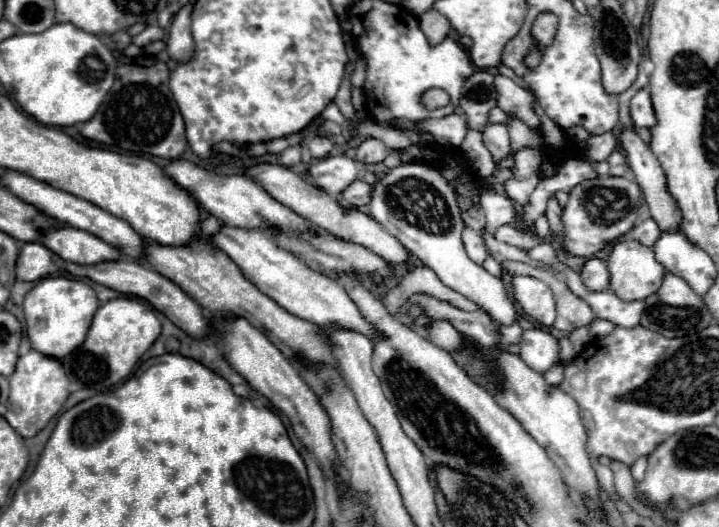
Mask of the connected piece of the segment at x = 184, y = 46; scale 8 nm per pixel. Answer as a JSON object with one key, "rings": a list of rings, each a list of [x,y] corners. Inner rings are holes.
{"rings":[[[183,4],[179,12],[175,12],[169,28],[167,54],[175,62],[189,62],[195,52],[195,42],[191,36],[191,4]]]}

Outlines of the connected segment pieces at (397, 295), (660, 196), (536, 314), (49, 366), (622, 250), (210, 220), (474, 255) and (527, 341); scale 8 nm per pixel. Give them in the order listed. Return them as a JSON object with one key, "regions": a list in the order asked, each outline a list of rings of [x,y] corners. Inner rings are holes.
{"regions":[[[[409,264],[407,266],[407,272],[403,274],[403,278],[399,280],[399,284],[395,288],[391,288],[385,296],[385,308],[395,314],[399,310],[399,306],[405,304],[405,300],[413,294],[429,294],[433,298],[439,298],[439,300],[445,300],[461,310],[479,310],[479,306],[475,306],[473,302],[469,302],[463,294],[455,292],[453,288],[445,286],[437,274],[433,274],[431,268],[427,266],[413,266]]],[[[629,126],[629,128],[623,128],[621,134],[619,134],[619,140],[621,140],[621,148],[627,152],[627,162],[631,166],[631,172],[635,176],[635,182],[641,186],[643,194],[645,194],[645,200],[647,200],[647,206],[651,208],[651,216],[653,220],[659,224],[659,228],[663,232],[681,232],[681,210],[675,202],[675,198],[669,194],[667,190],[667,180],[665,180],[665,172],[659,164],[659,160],[655,158],[655,154],[651,152],[649,144],[641,140],[641,136],[637,134],[637,128],[635,126]]],[[[513,276],[513,296],[525,314],[543,326],[555,320],[555,302],[549,286],[533,276]]],[[[29,350],[27,354],[19,356],[15,372],[9,376],[11,392],[9,392],[9,410],[17,416],[15,430],[23,438],[33,438],[39,430],[47,426],[47,422],[57,416],[69,396],[69,378],[59,364],[59,360],[39,354],[37,350]]],[[[621,240],[613,246],[609,258],[607,258],[607,270],[611,276],[611,288],[619,298],[625,300],[645,300],[647,296],[655,294],[663,282],[665,268],[655,260],[653,248],[643,246],[637,240]]],[[[207,216],[207,218],[201,220],[201,234],[203,234],[203,236],[215,234],[219,228],[221,228],[221,222],[219,222],[217,218],[213,218],[213,216]]],[[[465,226],[463,228],[463,244],[465,244],[465,250],[467,250],[467,256],[477,262],[477,264],[483,264],[483,260],[489,256],[485,244],[483,244],[483,238],[479,232],[475,232],[473,228]]],[[[539,328],[525,330],[519,346],[523,362],[537,372],[547,372],[551,366],[559,364],[559,342],[549,332]]]]}

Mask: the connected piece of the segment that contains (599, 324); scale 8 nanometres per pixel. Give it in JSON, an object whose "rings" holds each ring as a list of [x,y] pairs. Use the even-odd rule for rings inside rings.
{"rings":[[[593,320],[593,324],[589,326],[589,332],[595,336],[595,338],[603,338],[611,332],[611,324],[607,320]]]}

